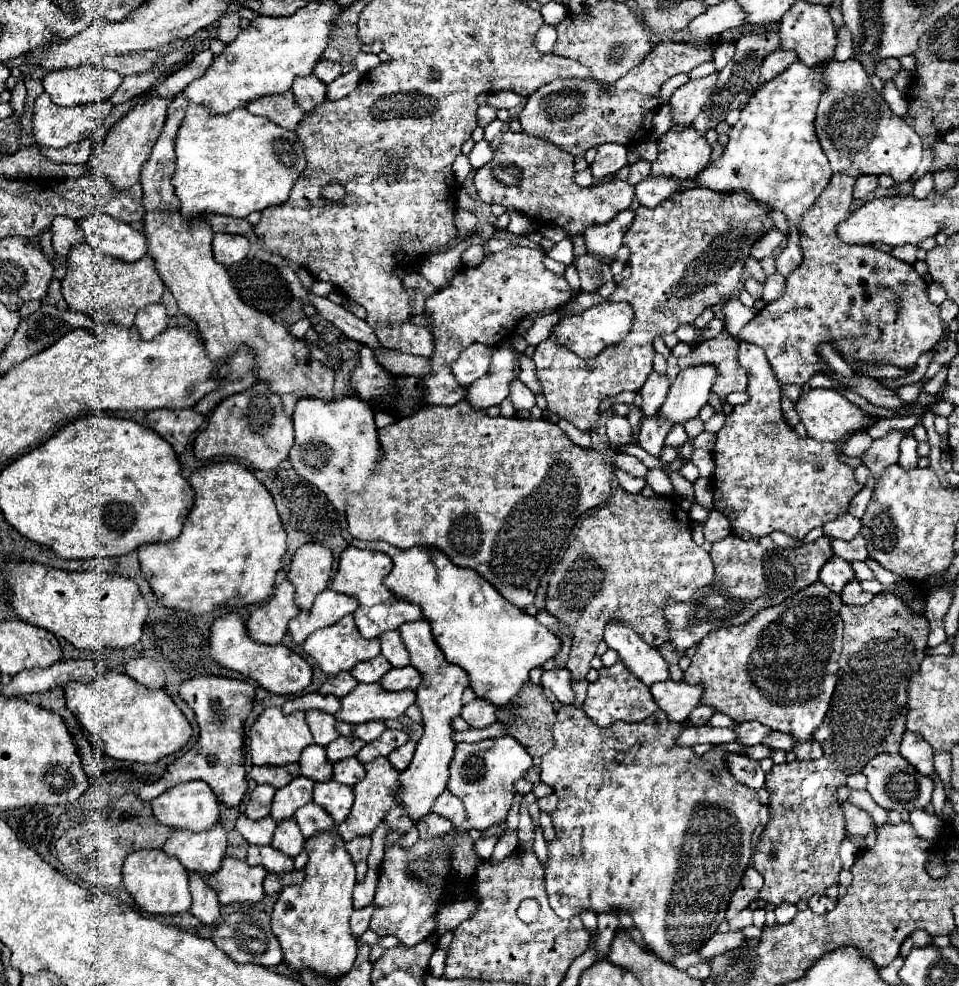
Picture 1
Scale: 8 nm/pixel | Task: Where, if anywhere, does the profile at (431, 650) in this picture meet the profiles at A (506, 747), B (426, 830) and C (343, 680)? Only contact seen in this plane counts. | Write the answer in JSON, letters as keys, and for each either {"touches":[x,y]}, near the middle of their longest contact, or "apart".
{"A":{"touches":[448,765]},"B":{"touches":[422,817]},"C":"apart"}

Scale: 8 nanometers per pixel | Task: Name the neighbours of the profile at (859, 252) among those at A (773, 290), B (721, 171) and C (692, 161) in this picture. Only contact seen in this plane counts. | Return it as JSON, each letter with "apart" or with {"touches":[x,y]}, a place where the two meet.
{"A":{"touches":[781,294]},"B":{"touches":[816,200]},"C":"apart"}

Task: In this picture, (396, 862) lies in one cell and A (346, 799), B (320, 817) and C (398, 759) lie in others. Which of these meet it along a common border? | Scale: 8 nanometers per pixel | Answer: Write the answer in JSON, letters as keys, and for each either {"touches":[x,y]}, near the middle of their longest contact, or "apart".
{"A":"apart","B":"apart","C":"apart"}

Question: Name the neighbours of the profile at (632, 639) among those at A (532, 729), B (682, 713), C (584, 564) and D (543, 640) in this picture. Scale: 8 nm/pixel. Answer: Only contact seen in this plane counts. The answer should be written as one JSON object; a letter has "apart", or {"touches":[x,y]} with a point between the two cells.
{"A":"apart","B":{"touches":[659,681]},"C":{"touches":[631,629]},"D":"apart"}

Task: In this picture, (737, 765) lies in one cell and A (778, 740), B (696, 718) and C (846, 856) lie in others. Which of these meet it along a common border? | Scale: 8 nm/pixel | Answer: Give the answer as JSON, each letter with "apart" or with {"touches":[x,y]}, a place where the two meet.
{"A":"apart","B":"apart","C":"apart"}

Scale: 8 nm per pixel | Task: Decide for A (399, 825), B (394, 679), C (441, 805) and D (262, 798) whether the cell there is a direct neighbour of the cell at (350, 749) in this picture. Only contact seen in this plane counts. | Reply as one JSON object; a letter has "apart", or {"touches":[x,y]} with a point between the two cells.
{"A":"apart","B":"apart","C":"apart","D":"apart"}

